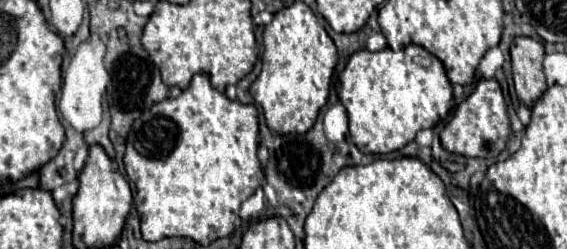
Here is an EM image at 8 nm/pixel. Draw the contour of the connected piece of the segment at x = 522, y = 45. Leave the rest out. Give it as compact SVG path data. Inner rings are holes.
M516 37L510 47L510 57L516 95L522 105L532 107L536 99L540 99L540 95L544 95L548 89L542 71L544 45L530 37Z

